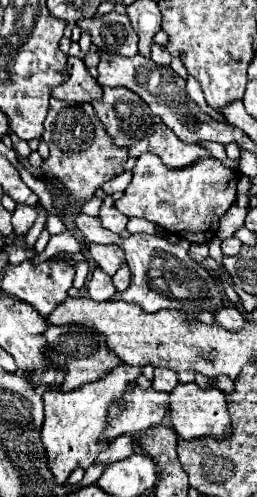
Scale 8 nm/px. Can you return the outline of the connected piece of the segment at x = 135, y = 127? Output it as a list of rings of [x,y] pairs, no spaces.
[[[102,87],[102,97],[92,101],[92,107],[96,109],[96,115],[106,125],[106,131],[112,135],[116,145],[128,147],[130,157],[140,157],[140,153],[150,151],[150,153],[158,155],[164,161],[164,165],[170,169],[190,165],[192,161],[196,161],[200,157],[210,157],[210,151],[206,151],[204,147],[180,141],[178,135],[172,129],[168,129],[160,121],[160,117],[156,117],[148,109],[148,105],[142,101],[142,97],[136,95],[128,87]]]

